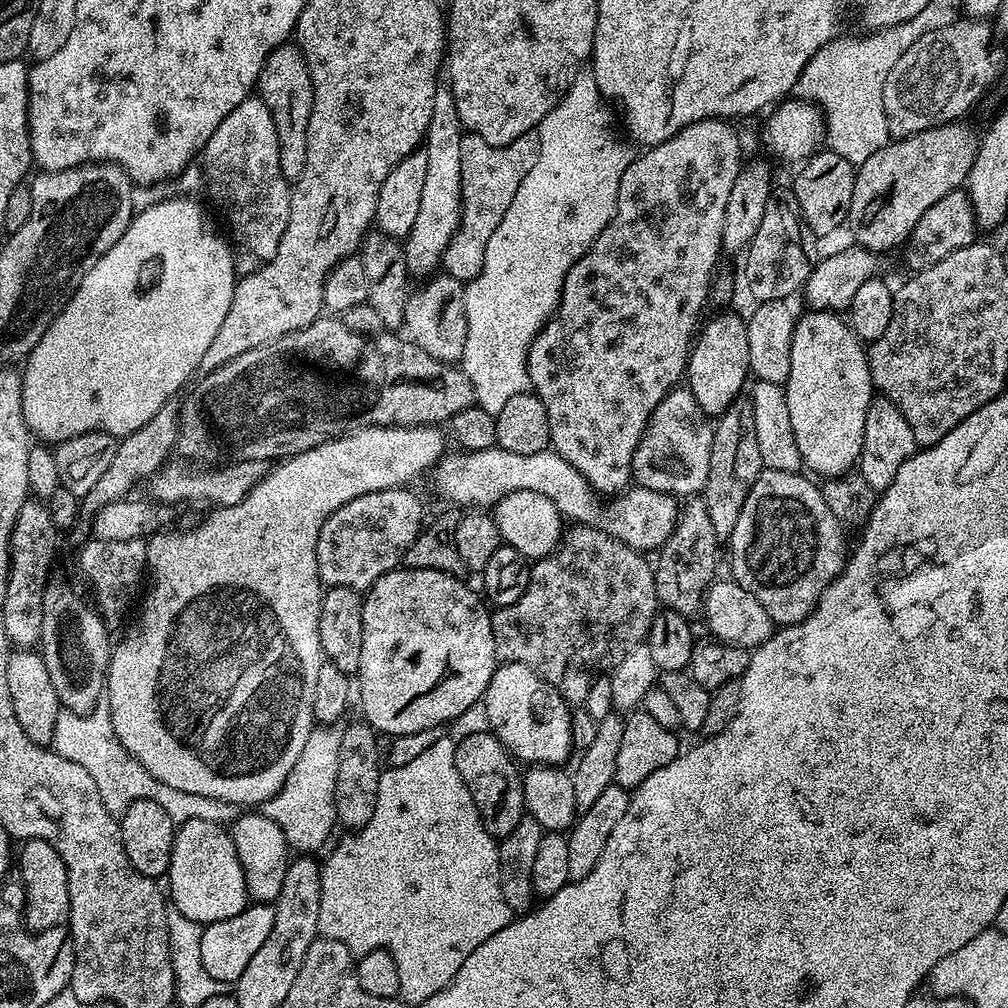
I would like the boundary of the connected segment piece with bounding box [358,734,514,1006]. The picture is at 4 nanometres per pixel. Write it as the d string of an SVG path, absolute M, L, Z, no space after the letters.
M444 734L423 754L418 754L418 758L406 762L406 766L385 767L381 771L378 782L378 806L374 810L374 818L370 818L370 822L358 832L358 840L366 842L368 845L368 848L364 848L364 856L372 856L372 860L368 860L368 864L364 864L364 872L372 872L372 876L368 876L368 880L380 880L380 884L388 884L388 888L392 888L392 892L396 892L396 888L404 888L404 884L400 884L400 880L408 880L408 888L420 888L420 932L396 932L396 928L388 928L388 936L380 936L380 947L389 950L394 962L397 963L401 983L399 999L406 1001L410 1006L418 1006L422 1002L426 1002L426 998L434 998L434 994L438 994L438 990L445 988L454 978L454 974L458 974L458 970L462 970L462 962L466 962L466 958L470 958L470 954L474 954L476 947L482 942L486 942L486 938L490 938L490 934L498 934L498 930L505 928L514 918L512 908L503 898L503 892L500 889L502 869L497 837L492 836L486 830L486 826L478 814L478 806L474 806L474 798L470 798L470 790L466 790L466 782L462 782L462 774L458 774L458 766L454 766L455 753L456 740L451 735Z

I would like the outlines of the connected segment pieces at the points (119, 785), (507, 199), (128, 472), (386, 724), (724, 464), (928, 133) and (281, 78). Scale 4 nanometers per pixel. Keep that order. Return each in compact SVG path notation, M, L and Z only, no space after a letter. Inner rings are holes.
M97 706L86 714L61 711L58 722L54 726L51 745L62 758L70 762L78 762L78 766L82 766L82 770L86 770L86 774L94 778L94 786L98 786L98 794L102 794L102 802L106 810L114 817L123 816L130 802L135 800L158 802L177 825L182 825L194 818L204 819L205 816L216 816L216 812L228 812L228 808L216 808L216 804L212 804L214 798L184 792L179 786L162 782L149 774L120 744L120 739L112 729L110 710L106 706Z
M533 130L514 138L514 142L495 148L477 136L466 134L462 138L462 210L460 211L460 228L452 241L446 246L442 268L455 280L467 282L482 270L486 258L486 242L490 234L502 222L522 178L530 174L534 162L538 162L538 150L542 150L539 131Z
M165 406L162 410L158 410L158 414L154 414L154 418L150 418L150 422L146 422L146 426L134 430L130 435L123 437L117 443L114 462L110 462L106 474L102 474L102 478L98 478L97 484L83 496L83 511L95 514L100 509L110 506L116 500L131 497L133 495L132 487L140 479L143 481L145 478L151 478L151 476L164 467L169 459L168 454L171 452L172 447L178 444L179 440L179 411L175 407Z
M398 567L392 572L382 574L364 596L364 609L362 610L362 662L358 673L358 696L360 692L360 708L364 711L363 719L377 733L395 738L402 734L418 734L418 730L436 728L451 722L456 716L462 714L475 703L483 701L484 691L490 686L490 678L496 673L498 661L494 650L494 630L492 629L492 612L489 605L482 599L481 593L476 592L458 576L449 572L438 570L422 570L421 568Z
M738 398L715 421L710 446L710 474L706 478L702 493L717 541L724 542L731 537L738 522L738 514L742 514L742 502L746 502L750 486L754 486L764 469L762 454L758 450L758 434L754 434L752 401Z
M964 122L940 124L914 136L889 141L857 167L848 228L859 247L877 254L901 247L914 226L939 198L957 191L968 178L979 139Z
M285 42L271 52L260 72L258 92L273 115L281 174L289 182L295 182L302 170L306 170L306 134L313 110L312 80L309 77L308 64L297 45Z

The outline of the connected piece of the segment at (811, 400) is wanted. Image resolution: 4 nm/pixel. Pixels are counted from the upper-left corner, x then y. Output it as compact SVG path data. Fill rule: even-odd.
M824 344L810 358L790 358L786 402L790 406L794 442L798 442L801 461L807 467L809 464L817 477L841 477L859 461L866 414L873 399L872 379L846 376L846 364Z

